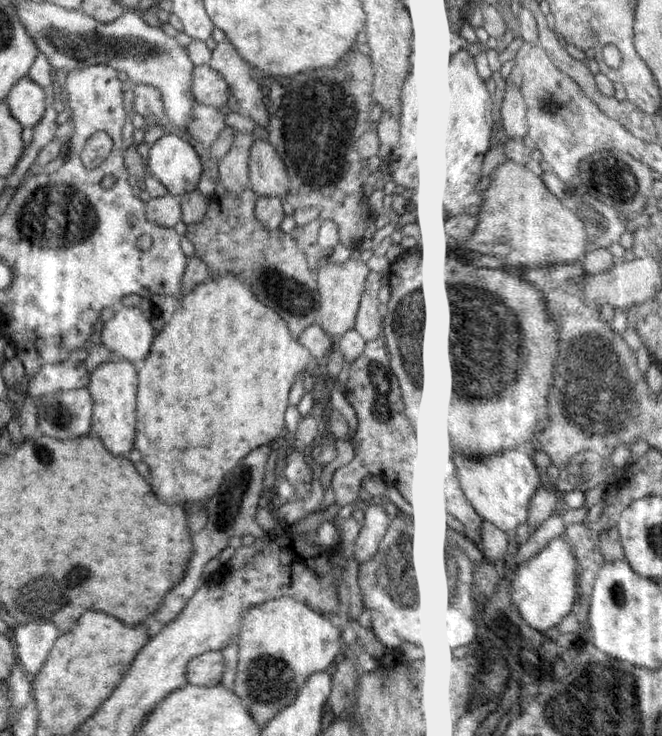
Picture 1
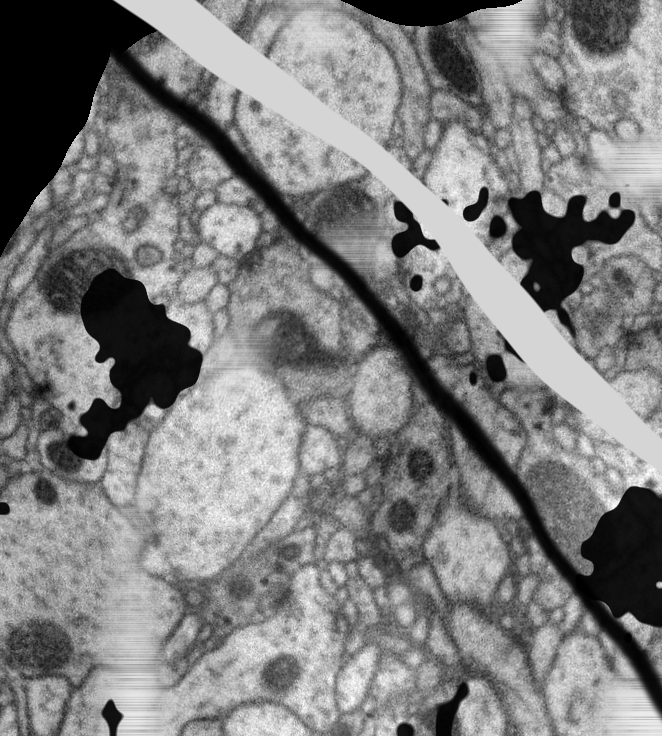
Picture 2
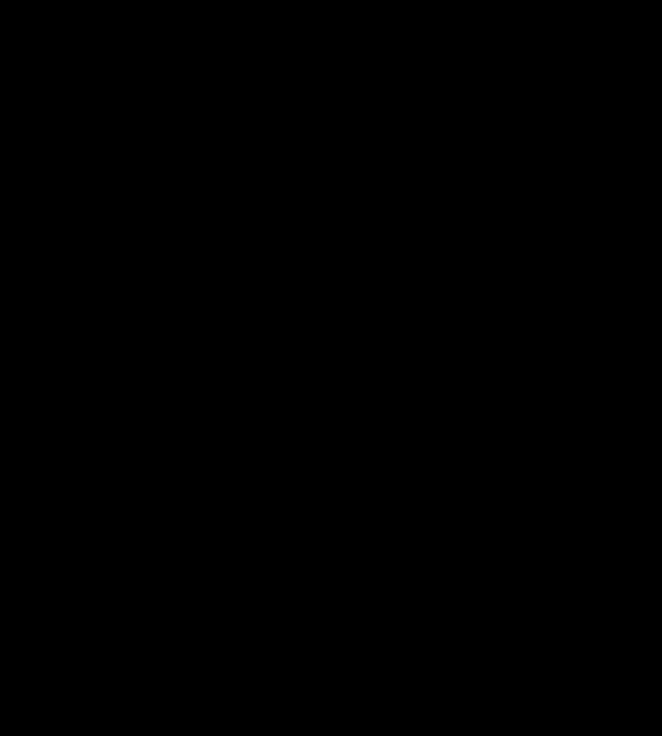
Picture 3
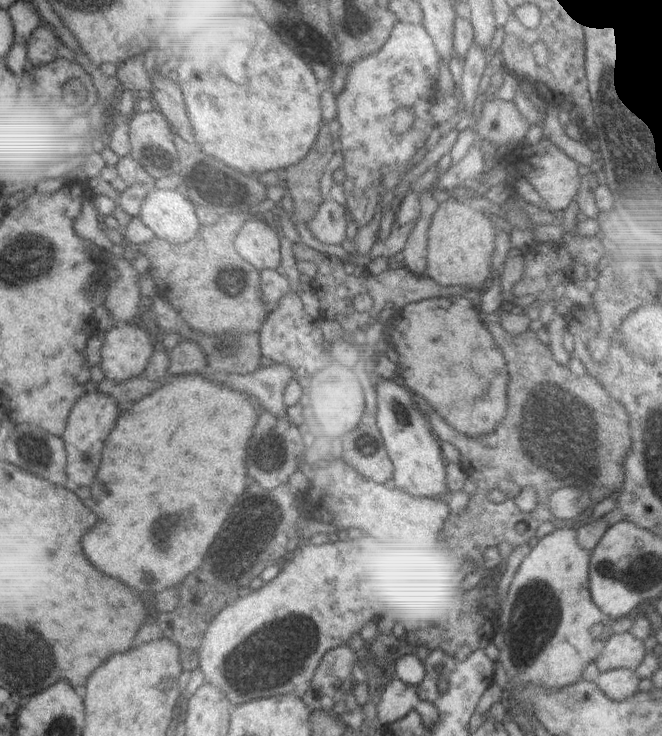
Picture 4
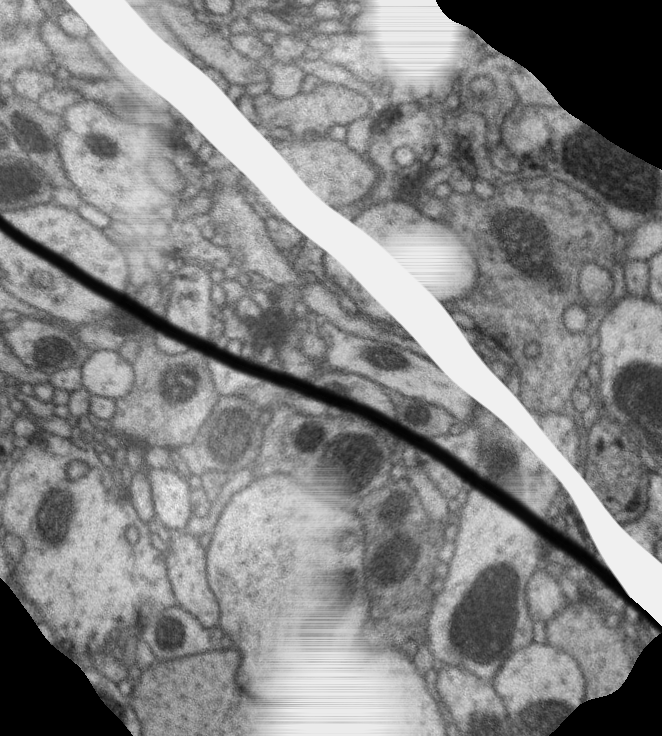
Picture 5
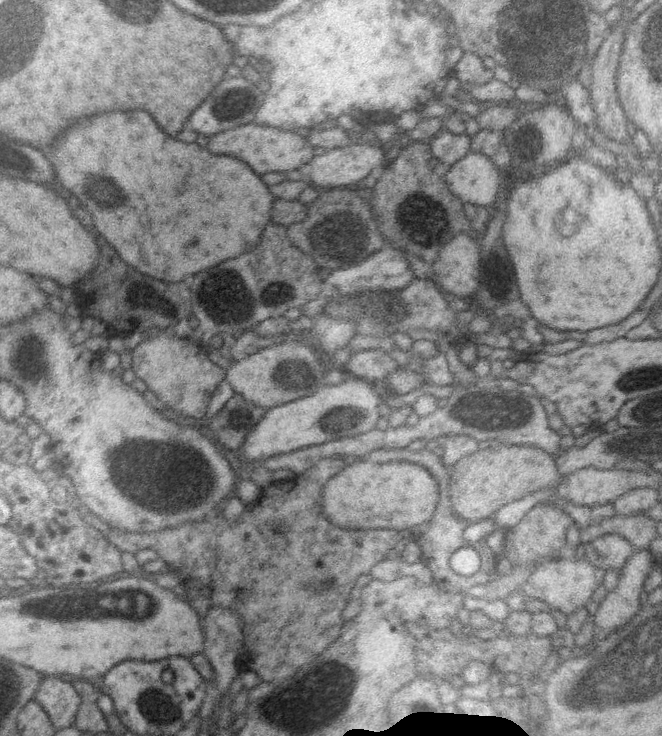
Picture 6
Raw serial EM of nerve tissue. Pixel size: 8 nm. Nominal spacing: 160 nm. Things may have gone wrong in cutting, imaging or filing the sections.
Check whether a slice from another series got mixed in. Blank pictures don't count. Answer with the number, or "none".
none

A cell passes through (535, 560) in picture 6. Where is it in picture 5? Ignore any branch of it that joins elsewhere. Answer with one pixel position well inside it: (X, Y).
(328, 105)

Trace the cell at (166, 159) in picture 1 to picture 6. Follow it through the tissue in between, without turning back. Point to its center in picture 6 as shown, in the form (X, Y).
(474, 178)

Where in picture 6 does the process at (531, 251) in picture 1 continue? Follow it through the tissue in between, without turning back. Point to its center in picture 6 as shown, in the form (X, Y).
(482, 482)

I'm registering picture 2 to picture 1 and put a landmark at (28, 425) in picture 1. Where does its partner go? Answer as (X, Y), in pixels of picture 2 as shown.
(41, 475)

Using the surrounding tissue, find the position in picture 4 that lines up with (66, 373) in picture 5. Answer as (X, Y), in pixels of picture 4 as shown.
(140, 178)

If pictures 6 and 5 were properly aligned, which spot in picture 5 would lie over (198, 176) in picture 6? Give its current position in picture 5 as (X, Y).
(242, 600)

